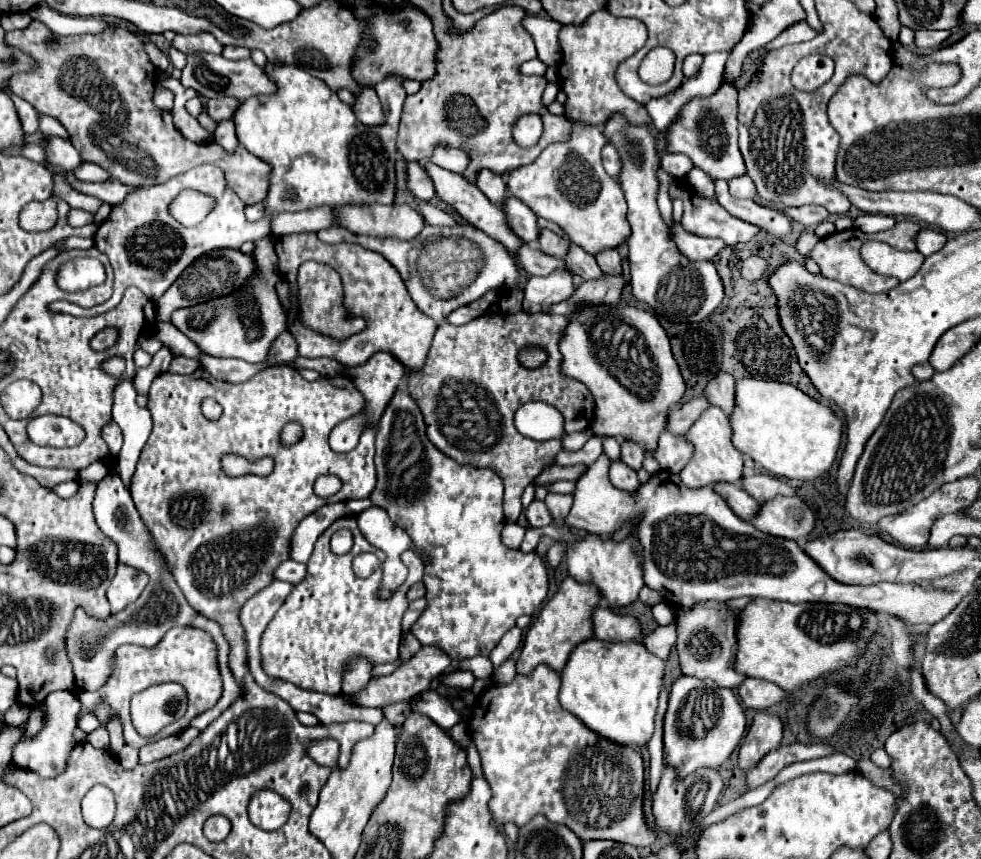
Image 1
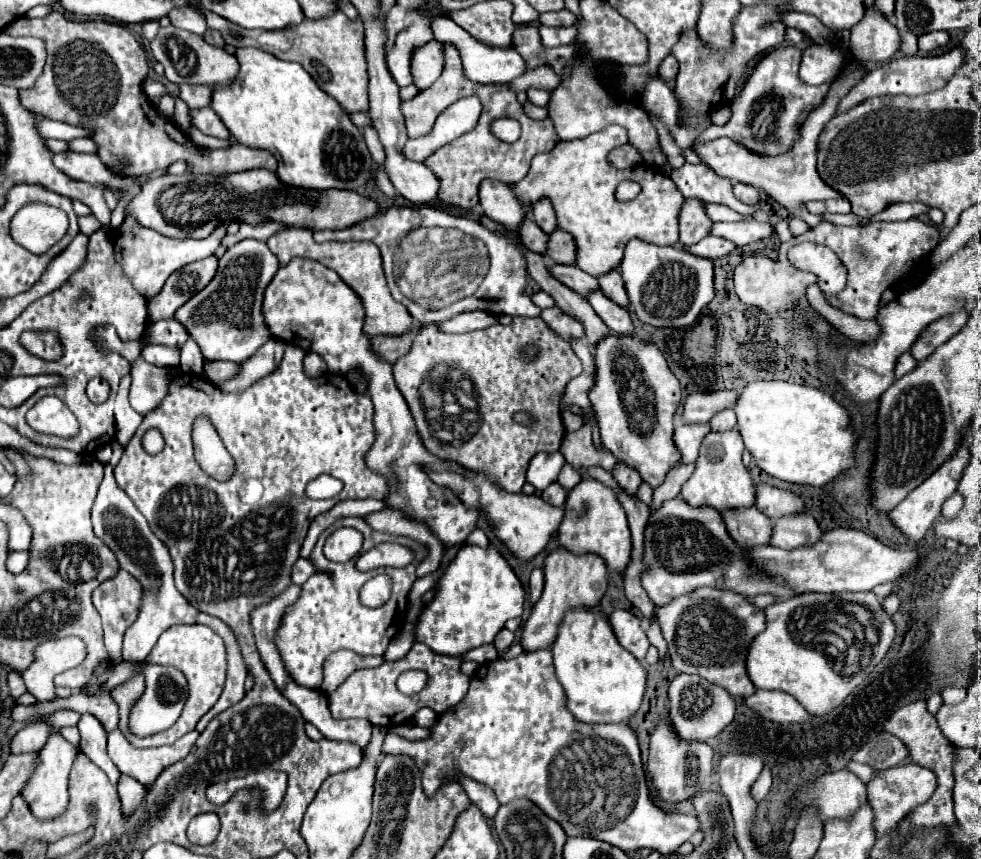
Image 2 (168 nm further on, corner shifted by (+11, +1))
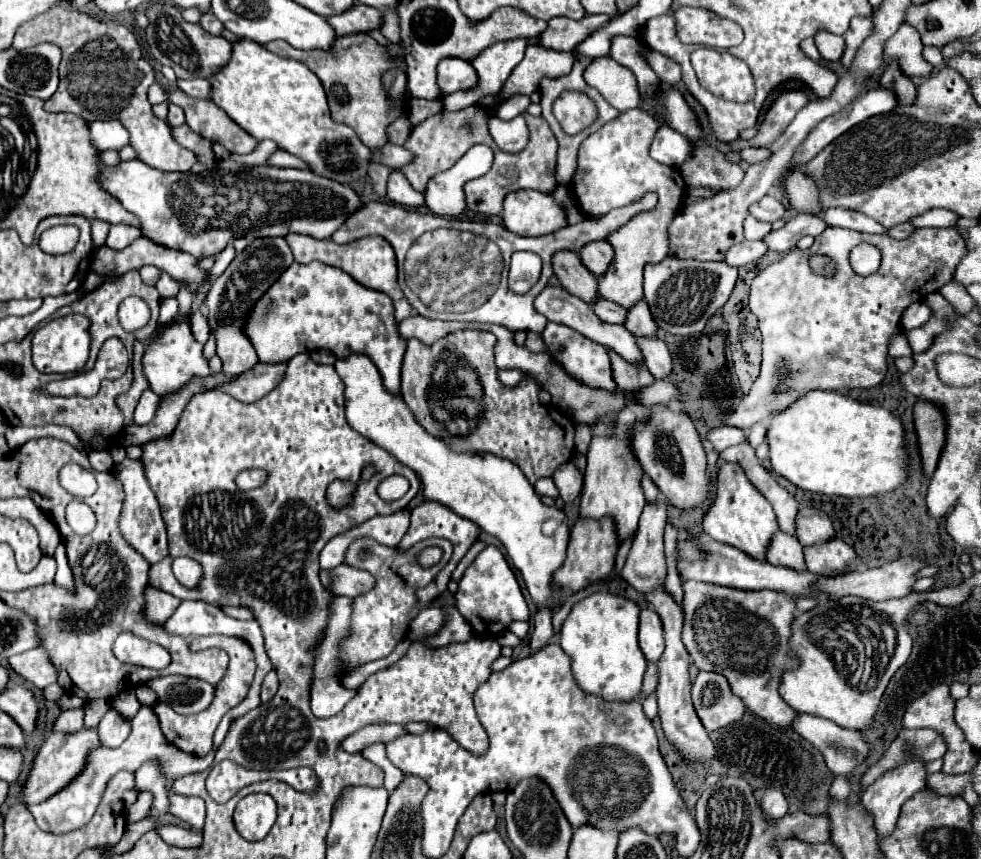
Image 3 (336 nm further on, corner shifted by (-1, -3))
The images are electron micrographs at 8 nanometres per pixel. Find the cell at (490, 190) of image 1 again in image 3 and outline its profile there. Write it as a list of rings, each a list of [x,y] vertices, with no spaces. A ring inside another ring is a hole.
[[[516,190],[504,198],[504,226],[520,236],[544,236],[566,226],[566,212],[550,194]]]

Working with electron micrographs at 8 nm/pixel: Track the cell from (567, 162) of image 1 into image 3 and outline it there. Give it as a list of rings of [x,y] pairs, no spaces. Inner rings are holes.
[[[640,108],[622,112],[618,120],[604,124],[598,132],[590,134],[590,138],[580,144],[578,168],[572,176],[572,192],[578,200],[578,206],[586,216],[592,218],[604,216],[612,208],[626,206],[640,198],[644,192],[658,194],[658,204],[652,212],[636,214],[628,224],[620,226],[616,232],[610,232],[606,240],[612,244],[618,264],[608,266],[608,272],[604,272],[604,276],[598,280],[598,292],[606,300],[612,300],[624,308],[630,308],[636,300],[644,298],[642,268],[648,262],[660,262],[668,256],[668,224],[676,218],[680,200],[686,192],[678,170],[658,164],[648,156],[646,142],[652,142],[658,126],[660,124]]]

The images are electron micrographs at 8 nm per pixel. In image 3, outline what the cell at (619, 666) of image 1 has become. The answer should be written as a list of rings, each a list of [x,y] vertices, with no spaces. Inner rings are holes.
[[[598,592],[572,606],[570,616],[560,630],[560,646],[572,660],[576,684],[602,700],[632,702],[642,696],[642,680],[646,658],[638,646],[638,614],[640,608],[626,598]]]

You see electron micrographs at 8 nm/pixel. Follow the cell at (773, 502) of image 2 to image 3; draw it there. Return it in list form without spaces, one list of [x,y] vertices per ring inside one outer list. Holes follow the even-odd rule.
[[[800,508],[796,514],[796,538],[802,546],[812,546],[834,536],[830,518],[818,508]]]

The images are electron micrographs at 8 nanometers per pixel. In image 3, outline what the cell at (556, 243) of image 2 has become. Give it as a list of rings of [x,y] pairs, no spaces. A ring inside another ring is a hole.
[[[594,240],[592,244],[586,244],[584,248],[580,248],[578,252],[582,264],[586,264],[586,268],[592,272],[592,276],[602,276],[606,272],[606,268],[612,262],[612,246],[606,244],[606,240]]]

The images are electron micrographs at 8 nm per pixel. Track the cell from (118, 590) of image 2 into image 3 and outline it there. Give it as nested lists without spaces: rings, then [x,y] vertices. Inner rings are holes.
[[[152,586],[144,588],[144,618],[152,624],[164,624],[172,612],[176,610],[176,606],[180,604],[178,598],[174,598],[172,594],[166,594],[162,590],[156,590]]]

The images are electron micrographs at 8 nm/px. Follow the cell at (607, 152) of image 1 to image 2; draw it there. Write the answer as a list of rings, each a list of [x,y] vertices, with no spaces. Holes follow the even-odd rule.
[[[630,144],[616,148],[616,152],[612,152],[612,164],[616,164],[616,168],[632,168],[636,164],[642,164],[640,152],[636,152],[636,148]]]

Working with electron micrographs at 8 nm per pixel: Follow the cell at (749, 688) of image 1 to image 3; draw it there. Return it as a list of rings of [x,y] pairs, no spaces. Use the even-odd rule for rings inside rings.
[[[796,712],[792,730],[822,752],[826,766],[836,776],[852,772],[868,756],[868,744],[860,732],[840,728],[830,720]]]

